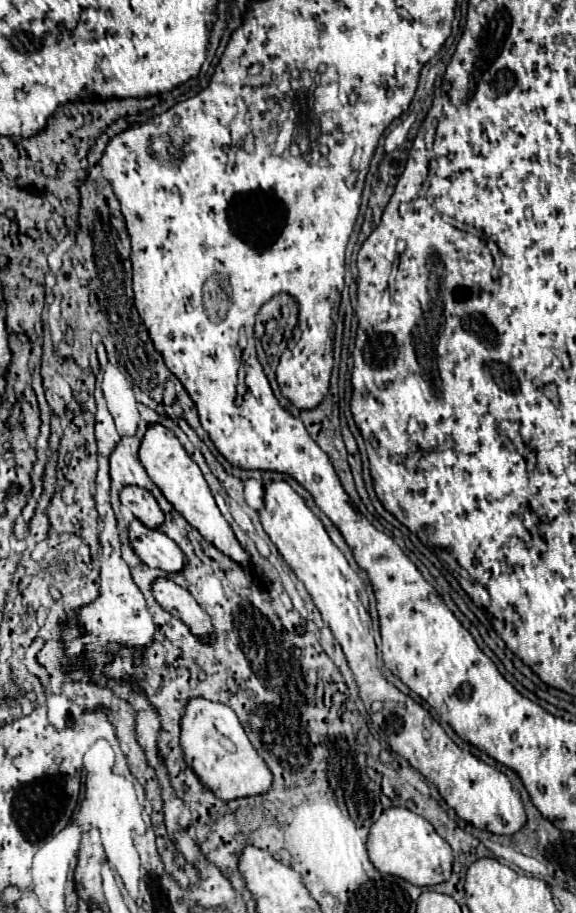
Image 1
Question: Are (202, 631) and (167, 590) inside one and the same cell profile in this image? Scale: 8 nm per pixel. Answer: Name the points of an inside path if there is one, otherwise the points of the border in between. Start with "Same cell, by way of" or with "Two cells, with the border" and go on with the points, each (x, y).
Same cell, by way of (185, 608)

